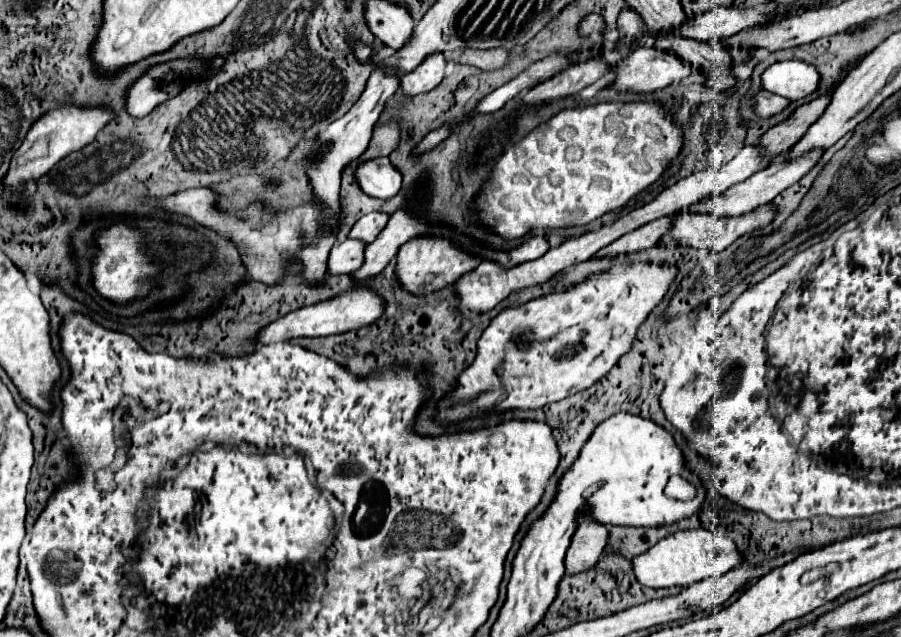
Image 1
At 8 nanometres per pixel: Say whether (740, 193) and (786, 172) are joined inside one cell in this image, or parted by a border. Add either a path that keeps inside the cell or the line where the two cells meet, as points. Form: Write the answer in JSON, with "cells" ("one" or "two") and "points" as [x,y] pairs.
{"cells":"one","points":[[763,185]]}

